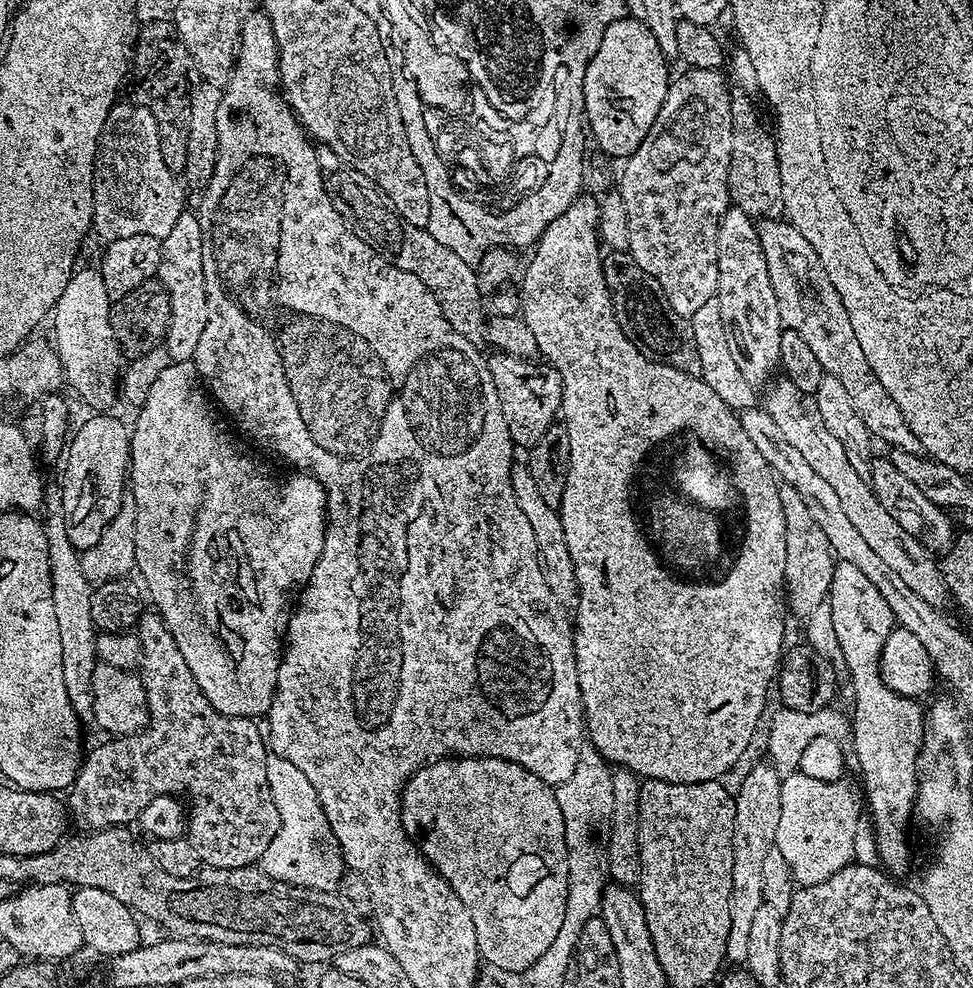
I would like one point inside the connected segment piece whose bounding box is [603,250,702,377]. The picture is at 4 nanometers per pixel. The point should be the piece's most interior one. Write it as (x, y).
(643, 311)

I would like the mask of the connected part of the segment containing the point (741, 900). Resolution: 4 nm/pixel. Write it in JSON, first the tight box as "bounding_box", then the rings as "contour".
{"bounding_box":[726,762,782,966],"contour":[[[767,762],[756,764],[748,772],[740,792],[735,793],[736,798],[736,825],[734,826],[734,874],[732,875],[732,889],[730,890],[730,938],[726,942],[726,957],[732,960],[733,965],[744,966],[748,963],[748,949],[750,928],[754,923],[754,913],[765,907],[762,898],[762,870],[765,859],[776,847],[778,834],[778,818],[782,814],[782,798],[780,797],[781,777]]]}

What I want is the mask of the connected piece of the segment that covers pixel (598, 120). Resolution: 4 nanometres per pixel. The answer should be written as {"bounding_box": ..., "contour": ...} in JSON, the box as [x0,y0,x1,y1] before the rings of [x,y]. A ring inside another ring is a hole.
{"bounding_box":[582,18,670,158],"contour":[[[625,18],[615,20],[602,34],[602,42],[590,58],[582,83],[584,102],[582,111],[588,115],[588,124],[592,127],[592,136],[596,144],[608,156],[627,158],[642,146],[644,136],[654,126],[654,118],[658,118],[658,110],[662,110],[662,102],[668,93],[670,62],[659,49],[658,41],[650,32],[643,19]]]}

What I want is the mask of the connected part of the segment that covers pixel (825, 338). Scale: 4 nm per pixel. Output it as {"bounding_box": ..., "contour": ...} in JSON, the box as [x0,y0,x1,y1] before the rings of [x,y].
{"bounding_box":[756,218,919,453],"contour":[[[780,218],[761,219],[756,230],[783,327],[794,330],[794,334],[799,334],[810,345],[810,351],[822,362],[826,376],[842,382],[851,405],[858,410],[858,418],[866,422],[866,430],[873,438],[889,444],[892,450],[919,453],[918,438],[910,430],[906,418],[902,418],[902,410],[898,410],[894,398],[886,394],[886,386],[882,386],[874,370],[870,370],[870,362],[866,362],[866,354],[862,354],[862,346],[858,346],[854,326],[850,326],[850,314],[846,314],[846,306],[842,306],[838,290],[834,290],[830,278],[826,278],[826,270],[822,270],[822,262],[818,262],[818,254],[814,254],[810,242],[802,238],[793,224]]]}

